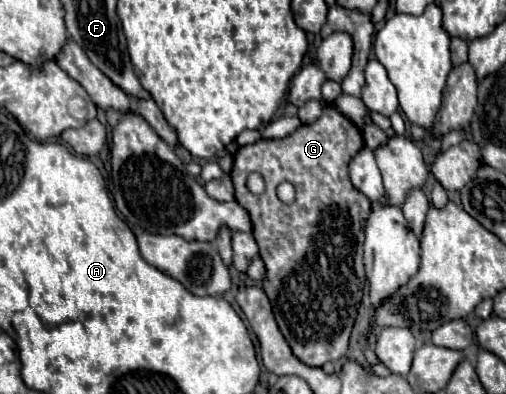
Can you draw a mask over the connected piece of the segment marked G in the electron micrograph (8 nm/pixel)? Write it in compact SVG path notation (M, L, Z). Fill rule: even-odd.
M326 105L322 115L314 123L300 125L292 135L284 139L260 139L254 145L240 147L236 153L238 159L234 157L234 167L230 173L234 183L234 197L250 215L254 239L260 247L260 257L266 265L266 279L262 287L272 303L276 323L284 339L288 341L292 353L310 367L322 367L324 363L336 361L346 355L350 333L362 301L362 289L366 283L362 243L366 217L370 215L370 199L352 187L348 179L348 167L344 163L350 161L362 147L364 137L360 129L346 115L338 113L334 105ZM252 171L258 171L266 181L266 191L262 195L252 195L246 187L246 177ZM282 181L292 183L296 189L296 199L290 205L282 203L276 195L276 187Z

